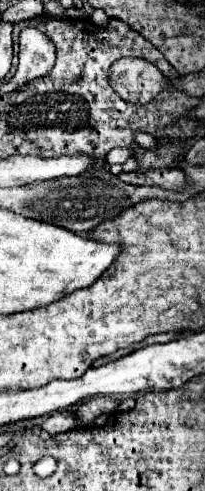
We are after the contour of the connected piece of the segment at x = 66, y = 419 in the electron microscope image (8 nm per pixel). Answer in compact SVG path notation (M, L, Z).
M61 411L61 413L51 415L41 425L41 429L45 429L51 435L57 435L57 433L65 433L65 431L71 431L71 429L77 429L77 427L83 427L83 425L87 425L87 423L79 423L79 419L75 419L75 415L71 411Z

